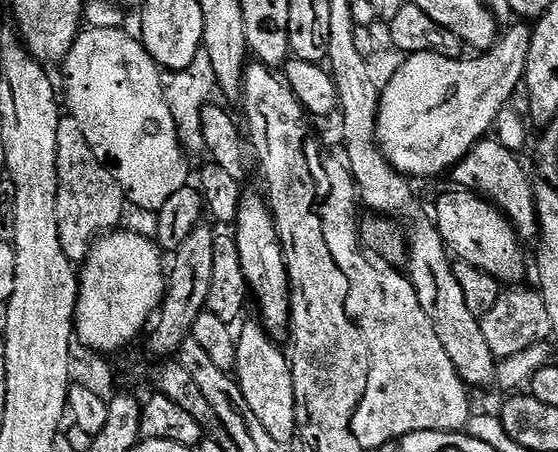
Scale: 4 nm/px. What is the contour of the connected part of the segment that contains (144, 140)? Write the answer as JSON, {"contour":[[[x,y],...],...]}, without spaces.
{"contour":[[[90,26],[90,29],[79,31],[78,36],[74,39],[74,45],[70,47],[70,53],[67,54],[64,67],[66,67],[66,96],[70,99],[69,111],[78,119],[80,126],[84,130],[84,134],[88,138],[88,142],[94,145],[99,153],[111,156],[118,163],[116,167],[116,175],[118,183],[122,185],[122,190],[126,194],[126,199],[131,205],[134,204],[138,208],[143,208],[146,212],[157,214],[164,206],[168,198],[175,194],[178,190],[185,187],[190,180],[190,168],[186,165],[188,159],[187,153],[182,146],[182,140],[178,137],[178,127],[176,126],[176,118],[172,114],[170,104],[166,101],[166,89],[164,87],[164,72],[158,67],[154,59],[146,47],[142,45],[141,39],[137,35],[129,36],[126,32],[121,32],[118,26]]]}

